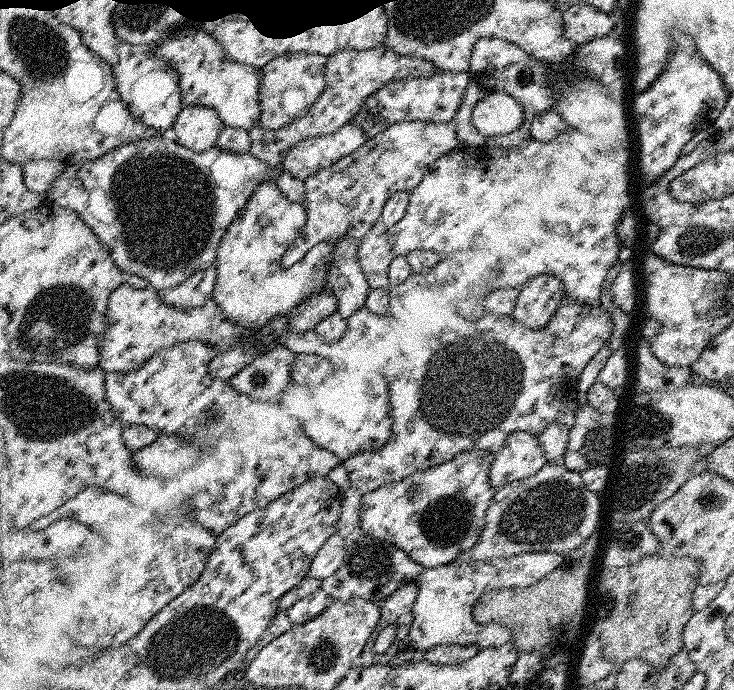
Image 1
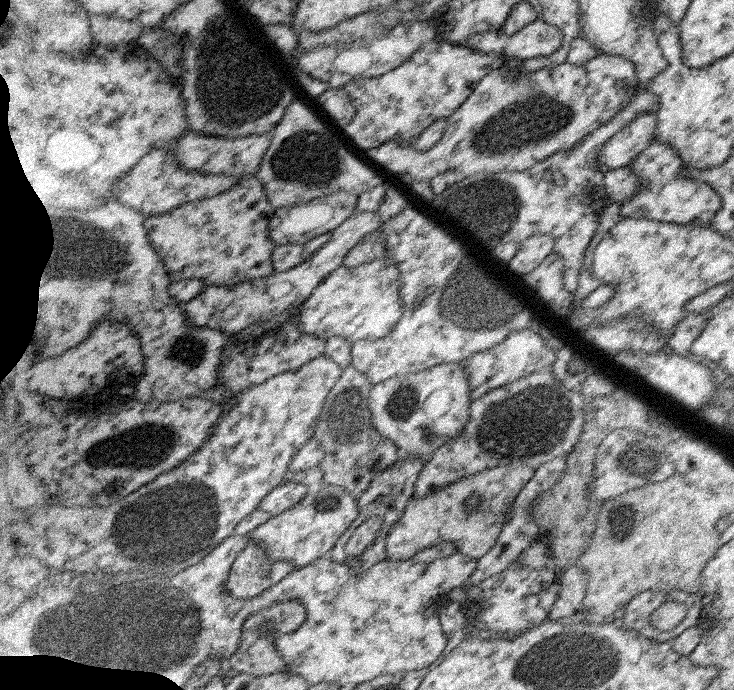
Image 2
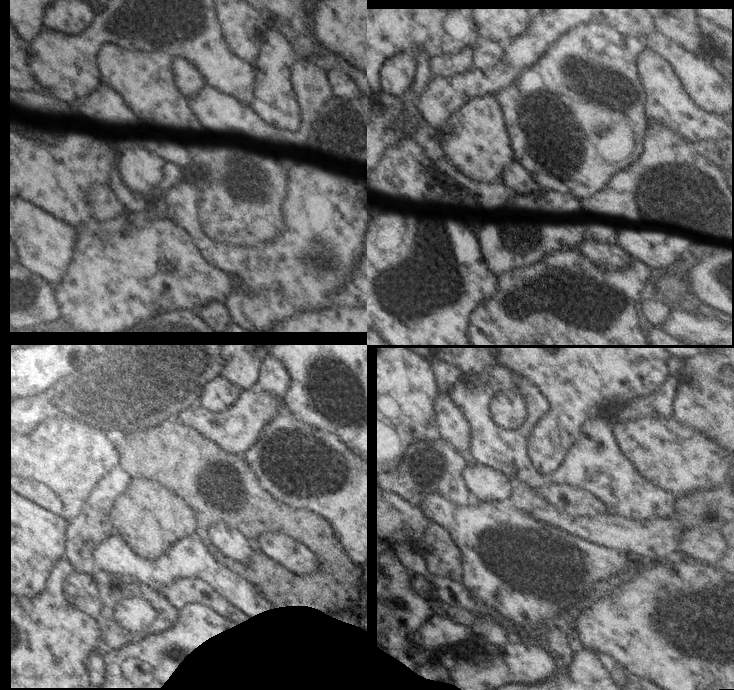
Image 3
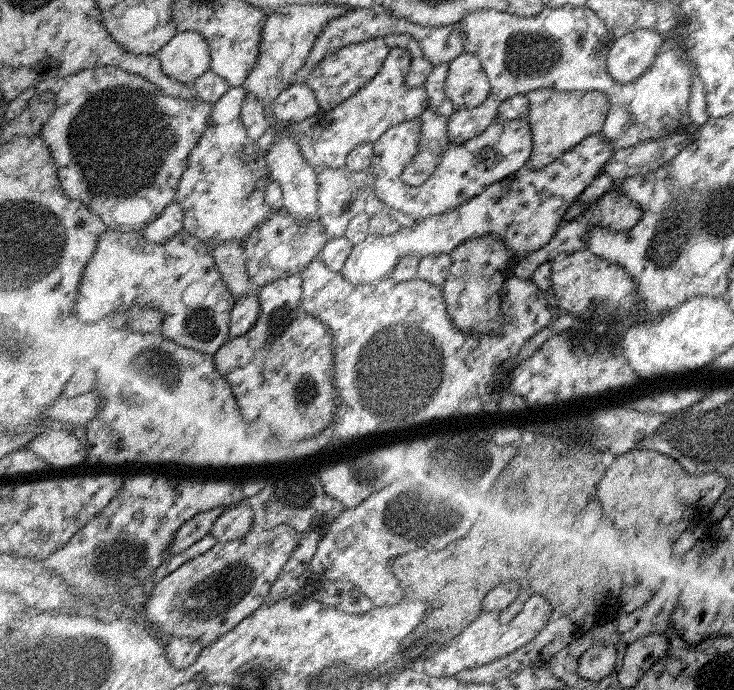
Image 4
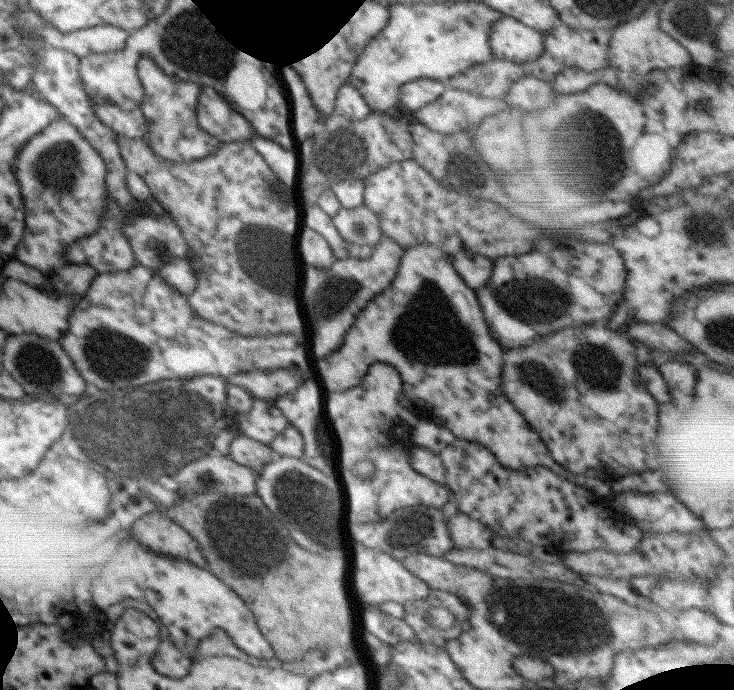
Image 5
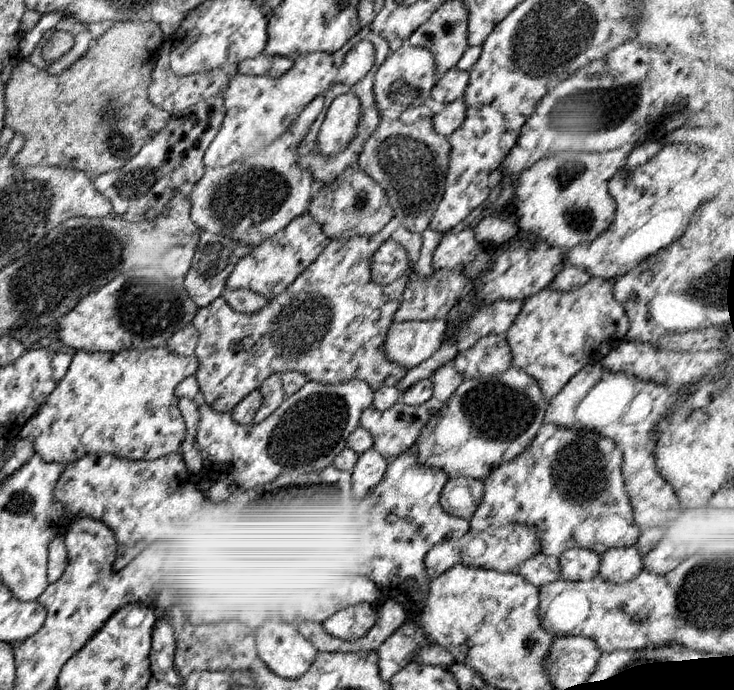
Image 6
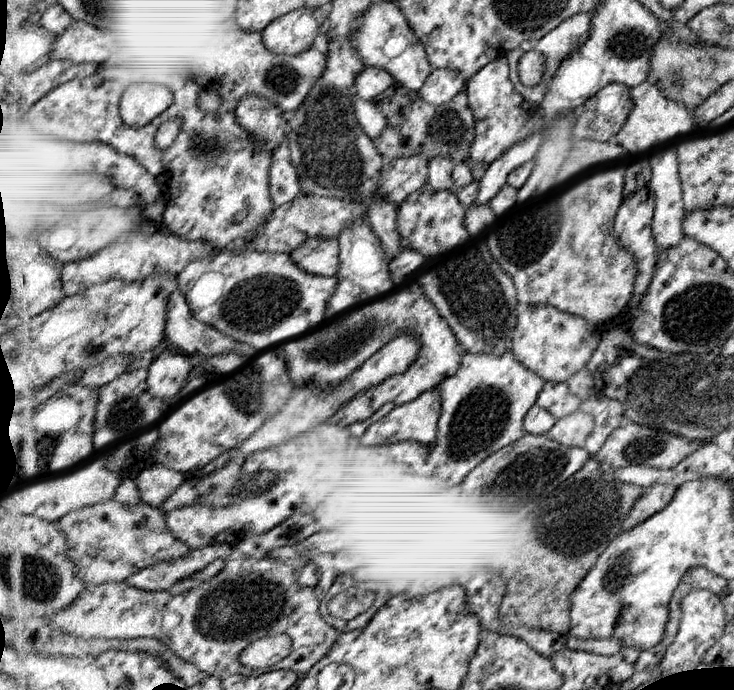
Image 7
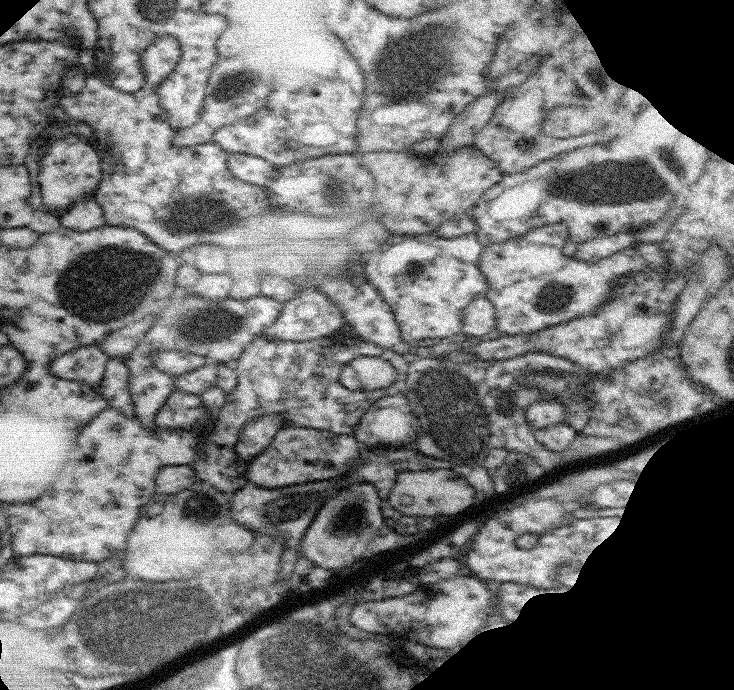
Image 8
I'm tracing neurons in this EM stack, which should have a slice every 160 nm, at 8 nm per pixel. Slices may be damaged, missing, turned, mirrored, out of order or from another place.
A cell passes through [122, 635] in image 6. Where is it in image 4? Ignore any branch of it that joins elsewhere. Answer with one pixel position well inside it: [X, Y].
[632, 56]

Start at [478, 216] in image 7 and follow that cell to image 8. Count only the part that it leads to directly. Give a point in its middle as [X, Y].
[298, 382]

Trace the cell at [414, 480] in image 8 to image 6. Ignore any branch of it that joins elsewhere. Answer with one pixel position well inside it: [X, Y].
[335, 131]

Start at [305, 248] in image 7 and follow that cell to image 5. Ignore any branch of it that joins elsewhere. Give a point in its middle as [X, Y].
[472, 268]

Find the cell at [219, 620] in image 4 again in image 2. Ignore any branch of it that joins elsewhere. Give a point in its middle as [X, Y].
[306, 533]

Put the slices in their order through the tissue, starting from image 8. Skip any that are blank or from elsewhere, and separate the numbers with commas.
8, 6, 2, 1, 4, 3, 5, 7

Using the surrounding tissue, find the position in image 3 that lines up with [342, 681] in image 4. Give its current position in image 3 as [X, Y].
[388, 641]

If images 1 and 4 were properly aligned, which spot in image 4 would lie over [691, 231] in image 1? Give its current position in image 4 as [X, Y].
[669, 246]

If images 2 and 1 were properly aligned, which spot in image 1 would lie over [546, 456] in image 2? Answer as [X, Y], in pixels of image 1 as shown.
[558, 544]

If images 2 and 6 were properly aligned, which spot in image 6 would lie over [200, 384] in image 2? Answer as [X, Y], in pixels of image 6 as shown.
[547, 182]

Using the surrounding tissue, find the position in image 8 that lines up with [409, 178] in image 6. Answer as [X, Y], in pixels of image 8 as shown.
[451, 411]

